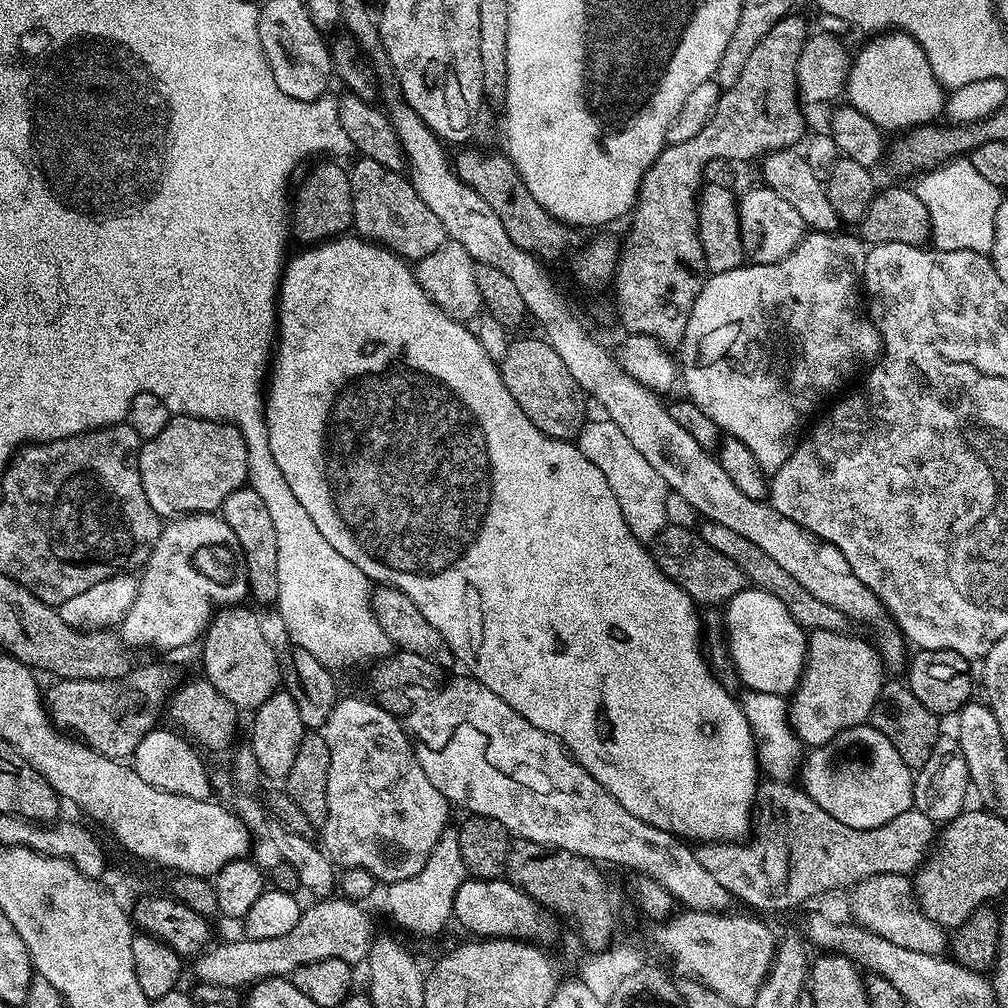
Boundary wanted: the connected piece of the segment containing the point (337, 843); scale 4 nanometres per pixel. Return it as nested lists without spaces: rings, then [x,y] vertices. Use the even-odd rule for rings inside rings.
[[[344,698],[337,699],[334,710],[330,710],[330,718],[326,718],[322,729],[324,741],[330,750],[330,770],[326,778],[328,817],[322,829],[322,840],[324,836],[322,848],[327,853],[329,859],[339,865],[341,869],[360,867],[362,870],[368,870],[380,882],[414,878],[414,874],[418,874],[418,870],[422,870],[422,866],[426,866],[426,858],[430,858],[434,846],[438,846],[438,842],[443,838],[446,829],[449,827],[448,811],[450,811],[450,805],[447,798],[436,789],[434,782],[430,782],[430,778],[426,778],[426,770],[422,770],[422,766],[414,754],[412,741],[405,725],[401,721],[399,724],[396,721],[399,719],[393,713],[380,707],[378,703],[373,702],[371,699],[368,700],[358,700],[356,698],[350,700],[344,700]]]

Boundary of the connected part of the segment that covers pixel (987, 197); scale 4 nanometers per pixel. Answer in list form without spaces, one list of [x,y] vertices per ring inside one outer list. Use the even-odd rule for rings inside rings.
[[[953,158],[939,168],[931,169],[919,177],[914,184],[918,198],[922,198],[922,206],[926,206],[926,214],[932,223],[931,243],[942,252],[950,250],[970,250],[971,252],[991,253],[994,242],[994,218],[998,214],[998,206],[1002,199],[1001,189],[990,186],[978,170],[974,170],[971,159]]]

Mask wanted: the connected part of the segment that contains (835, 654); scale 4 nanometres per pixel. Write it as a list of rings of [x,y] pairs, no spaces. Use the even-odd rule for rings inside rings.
[[[811,630],[807,633],[808,649],[804,669],[800,675],[800,684],[790,697],[790,728],[801,745],[809,749],[831,745],[838,733],[869,723],[874,702],[878,702],[878,694],[886,682],[886,665],[879,652],[869,641],[867,644],[862,637],[851,636],[850,633],[848,630]]]

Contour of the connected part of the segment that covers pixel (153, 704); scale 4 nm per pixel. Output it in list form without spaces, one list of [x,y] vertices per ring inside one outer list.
[[[146,664],[142,668],[140,666],[133,667],[132,672],[129,676],[123,676],[121,680],[66,680],[63,678],[57,679],[57,684],[52,689],[47,689],[46,692],[46,707],[48,715],[53,724],[61,730],[67,730],[69,733],[75,734],[79,739],[83,740],[84,743],[89,744],[96,753],[100,756],[105,756],[111,760],[119,760],[121,762],[127,761],[136,752],[138,742],[142,742],[142,738],[147,732],[152,731],[153,728],[157,727],[158,721],[156,720],[165,711],[168,703],[170,693],[177,687],[178,679],[176,680],[176,672],[172,668],[164,669],[160,664]]]

